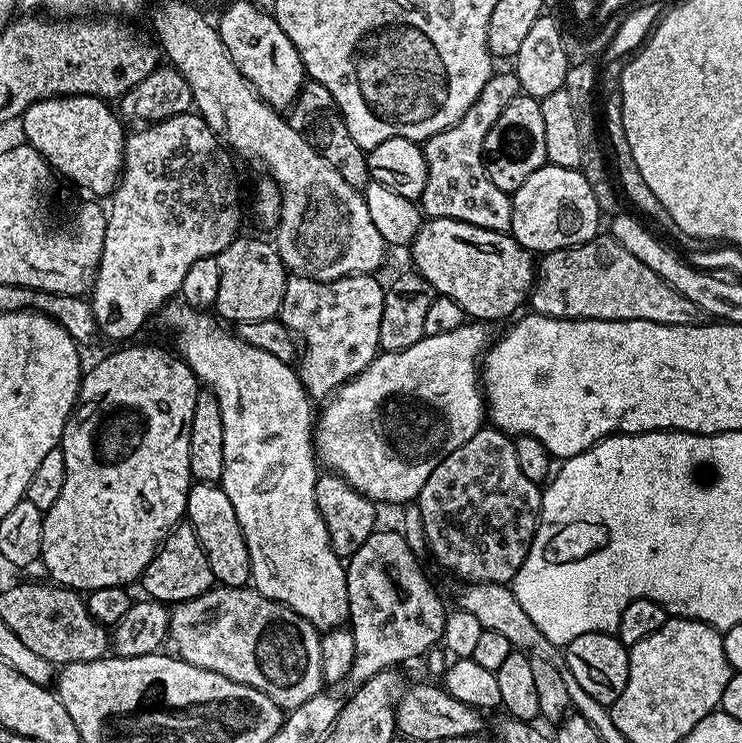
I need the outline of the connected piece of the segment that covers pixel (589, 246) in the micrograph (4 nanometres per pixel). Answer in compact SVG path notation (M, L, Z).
M598 234L578 246L543 253L530 293L530 308L537 316L563 320L641 320L666 326L699 324L706 316L686 294L674 290L650 266L638 262L610 234Z

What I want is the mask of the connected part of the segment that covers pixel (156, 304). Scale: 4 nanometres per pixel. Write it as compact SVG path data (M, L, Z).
M189 110L178 114L174 118L157 120L147 126L140 126L136 133L129 135L124 141L124 171L120 177L120 183L116 185L115 192L110 197L112 209L107 209L108 225L106 226L106 242L100 255L100 266L96 270L96 282L90 293L92 313L96 319L96 326L101 337L108 340L120 340L116 342L128 342L132 335L151 318L152 312L159 313L179 293L190 266L198 262L200 258L219 256L230 242L235 240L240 228L240 184L236 181L236 172L232 169L233 157L229 149L222 146L222 141L216 131L199 116L195 111Z

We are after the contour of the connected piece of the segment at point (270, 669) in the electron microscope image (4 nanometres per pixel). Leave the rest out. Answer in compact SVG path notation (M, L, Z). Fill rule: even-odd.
M213 586L198 598L171 605L168 631L171 643L176 643L175 651L180 659L194 666L202 666L202 670L214 670L234 682L254 686L254 690L262 690L267 696L274 698L274 702L278 702L282 709L291 710L302 706L302 702L310 702L310 698L321 695L325 687L320 649L321 633L306 618L284 604L266 598L255 587Z

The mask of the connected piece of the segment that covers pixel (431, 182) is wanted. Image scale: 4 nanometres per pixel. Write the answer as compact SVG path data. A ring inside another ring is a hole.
M497 71L458 123L423 141L428 181L418 203L425 217L454 218L458 222L470 222L474 226L499 232L511 229L512 197L490 182L484 165L484 143L486 134L490 134L490 126L498 122L498 114L502 114L504 107L521 92L515 71Z

